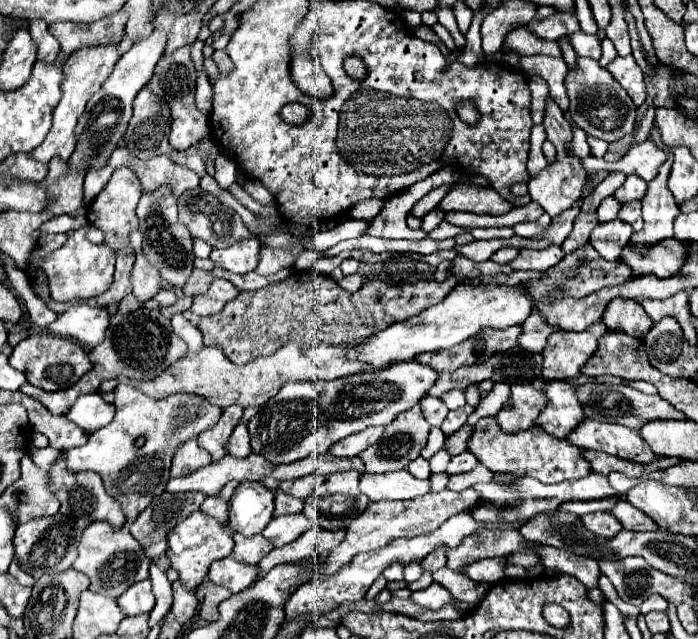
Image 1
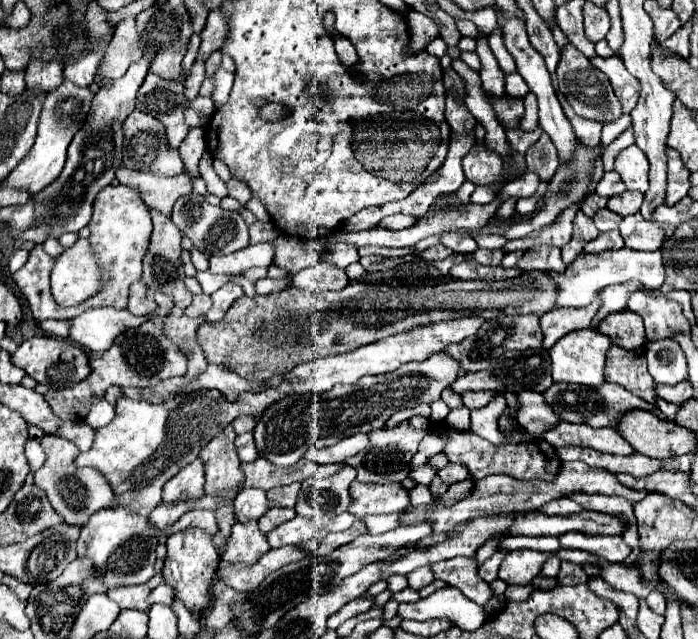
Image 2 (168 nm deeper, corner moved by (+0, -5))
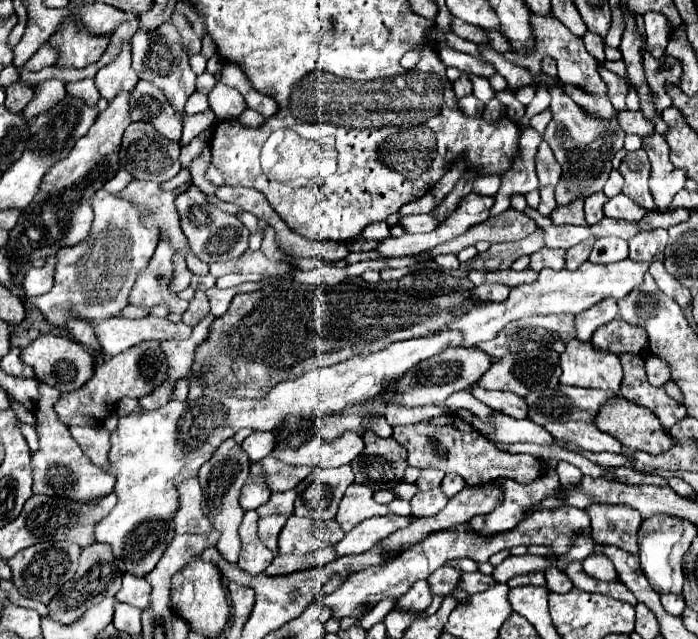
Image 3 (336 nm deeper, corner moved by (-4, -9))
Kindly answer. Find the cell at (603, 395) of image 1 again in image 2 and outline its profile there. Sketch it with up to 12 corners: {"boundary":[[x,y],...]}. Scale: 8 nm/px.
{"boundary":[[551,384],[545,402],[565,422],[615,428],[633,408],[653,410],[619,384]]}

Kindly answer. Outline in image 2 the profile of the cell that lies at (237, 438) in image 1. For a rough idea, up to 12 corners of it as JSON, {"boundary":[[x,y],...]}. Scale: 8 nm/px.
{"boundary":[[253,434],[235,438],[241,462],[253,462],[259,456]]}

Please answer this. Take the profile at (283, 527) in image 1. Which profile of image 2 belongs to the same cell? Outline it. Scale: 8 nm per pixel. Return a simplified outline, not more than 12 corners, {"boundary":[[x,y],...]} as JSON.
{"boundary":[[295,516],[267,534],[271,548],[321,540],[341,532],[355,518],[311,520]]}

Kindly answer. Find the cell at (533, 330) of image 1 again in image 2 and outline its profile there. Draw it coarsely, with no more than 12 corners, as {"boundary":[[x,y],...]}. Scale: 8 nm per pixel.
{"boundary":[[601,302],[585,308],[553,308],[541,316],[549,350],[573,330],[589,328]]}

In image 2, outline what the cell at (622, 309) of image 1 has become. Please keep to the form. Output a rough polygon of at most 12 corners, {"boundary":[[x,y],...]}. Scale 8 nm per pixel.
{"boundary":[[629,310],[609,314],[595,330],[635,350],[647,342],[645,326]]}

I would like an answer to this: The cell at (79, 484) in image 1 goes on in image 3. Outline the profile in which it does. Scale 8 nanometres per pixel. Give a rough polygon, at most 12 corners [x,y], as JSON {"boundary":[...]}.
{"boundary":[[39,384],[33,494],[95,502],[115,486],[57,418]]}

